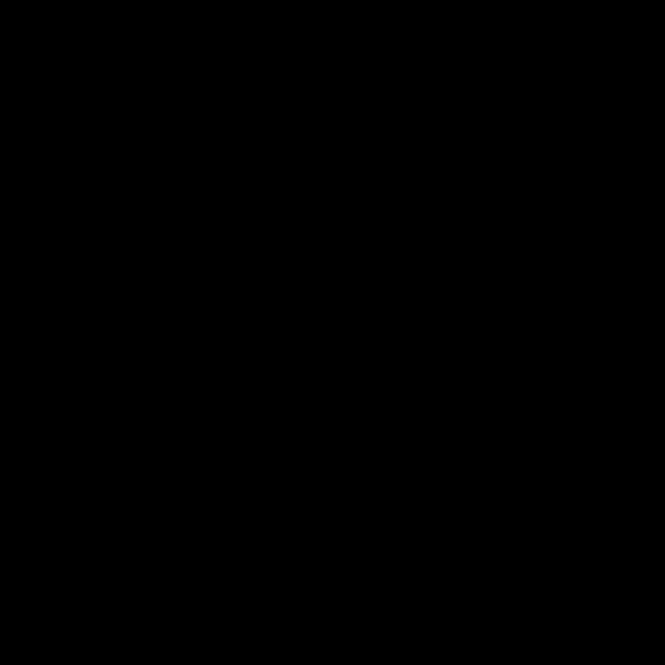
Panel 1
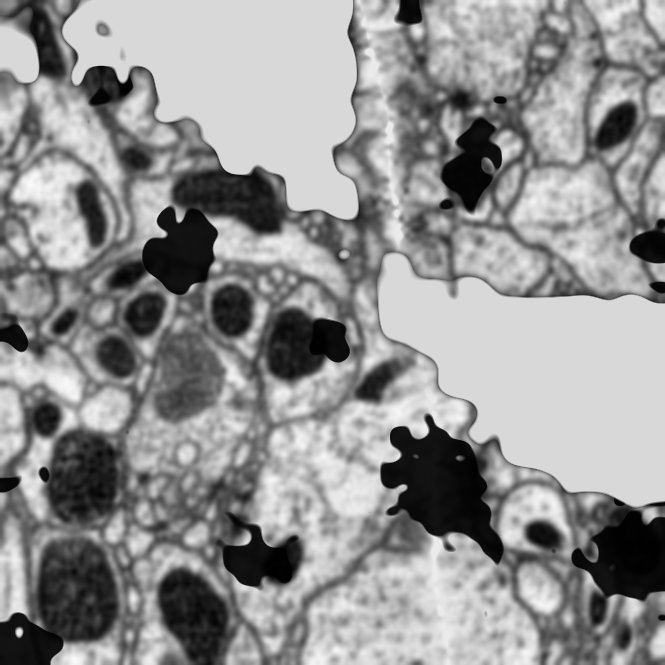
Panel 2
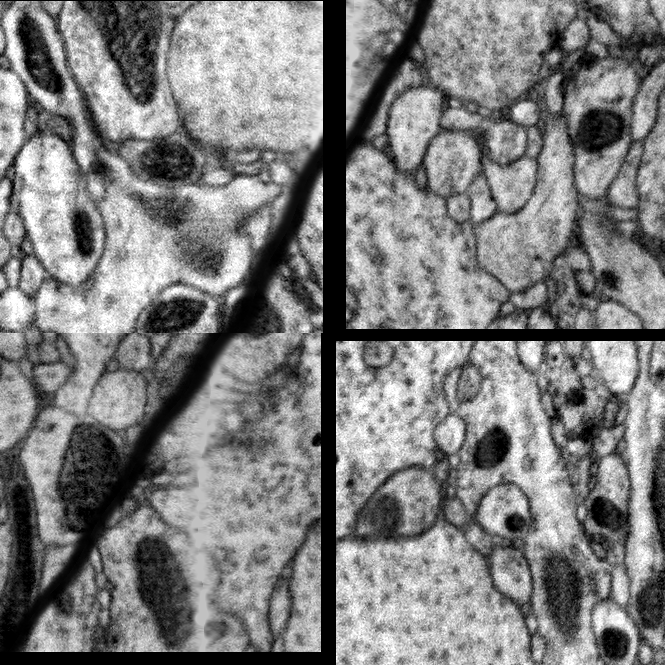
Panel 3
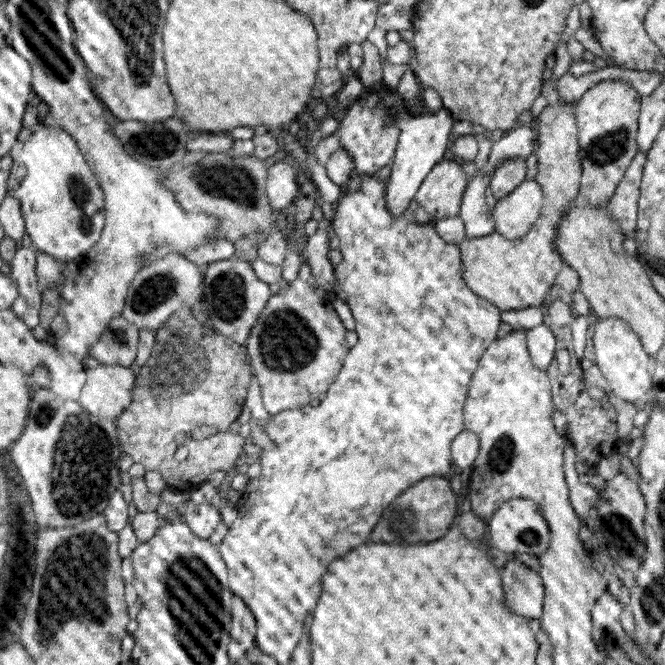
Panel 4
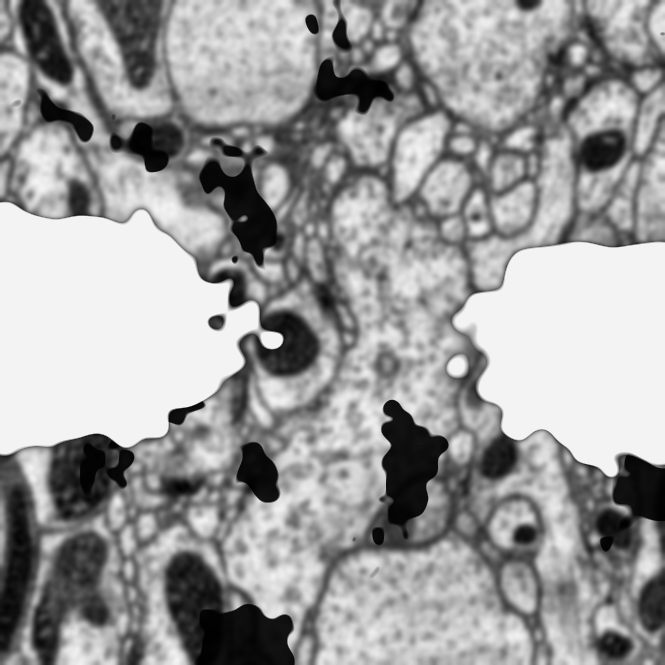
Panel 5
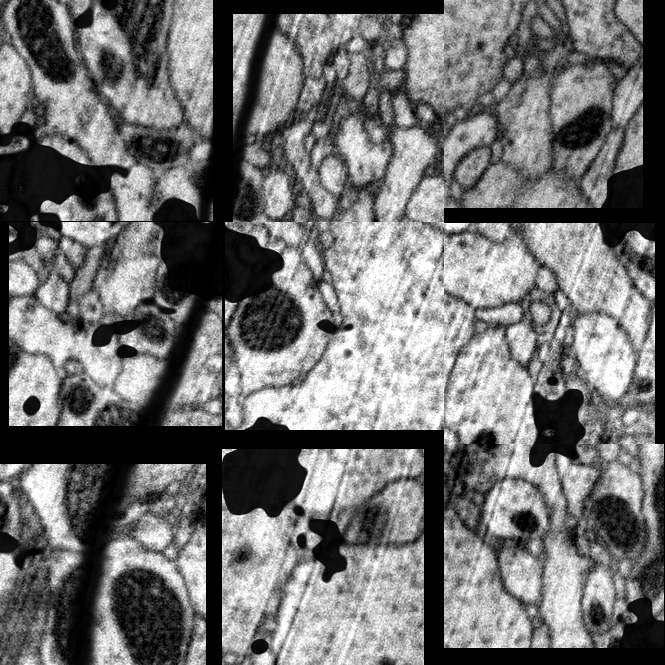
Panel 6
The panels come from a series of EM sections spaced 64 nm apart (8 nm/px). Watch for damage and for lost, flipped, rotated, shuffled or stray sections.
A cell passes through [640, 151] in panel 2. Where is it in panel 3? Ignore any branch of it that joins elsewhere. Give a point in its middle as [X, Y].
[624, 193]

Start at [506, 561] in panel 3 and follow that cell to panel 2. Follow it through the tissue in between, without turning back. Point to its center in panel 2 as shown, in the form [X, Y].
[538, 588]

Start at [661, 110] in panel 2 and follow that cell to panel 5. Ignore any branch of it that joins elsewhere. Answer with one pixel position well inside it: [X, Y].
[653, 106]

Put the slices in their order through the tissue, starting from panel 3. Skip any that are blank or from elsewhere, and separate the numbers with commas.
3, 5, 4, 6, 2

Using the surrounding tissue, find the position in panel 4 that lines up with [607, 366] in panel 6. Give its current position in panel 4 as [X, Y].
[625, 367]

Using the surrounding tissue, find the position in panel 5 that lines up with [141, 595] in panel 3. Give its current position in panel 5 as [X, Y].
[175, 609]

